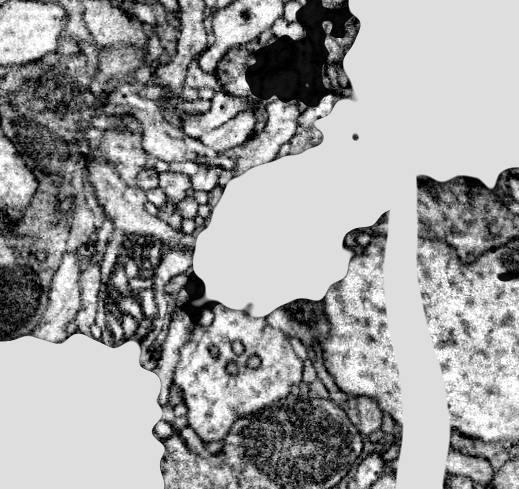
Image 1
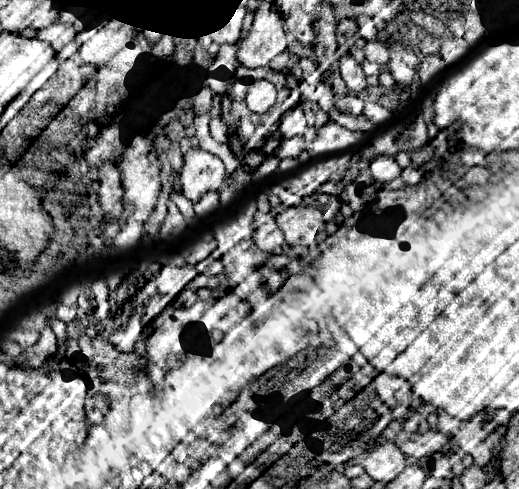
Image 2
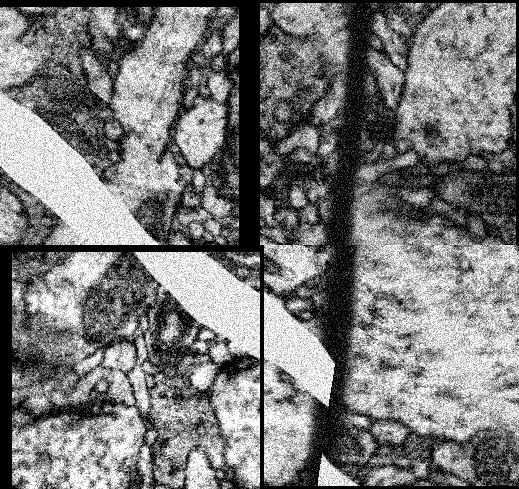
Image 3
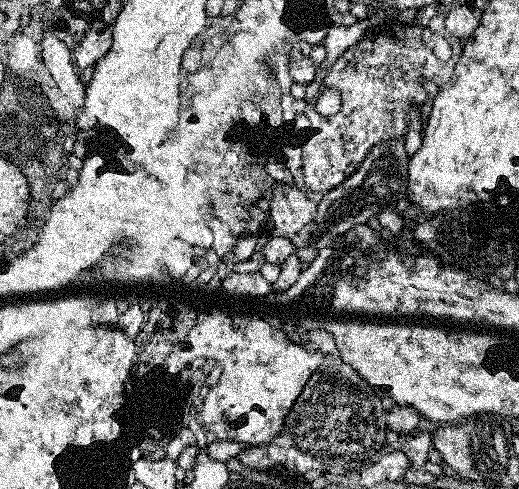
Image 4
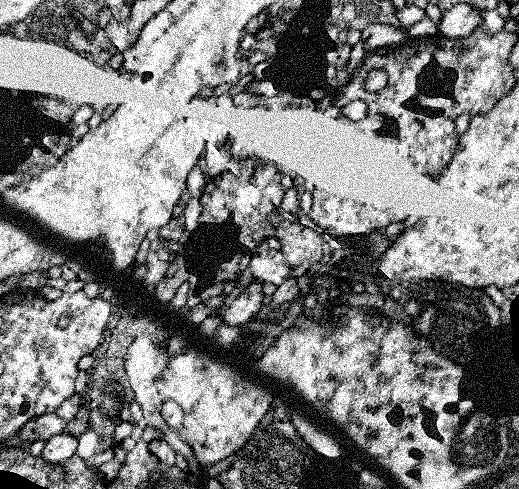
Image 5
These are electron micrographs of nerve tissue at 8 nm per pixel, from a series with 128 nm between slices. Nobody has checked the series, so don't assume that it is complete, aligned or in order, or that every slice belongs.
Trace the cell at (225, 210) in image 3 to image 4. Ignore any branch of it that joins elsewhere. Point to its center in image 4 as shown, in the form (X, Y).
(224, 241)

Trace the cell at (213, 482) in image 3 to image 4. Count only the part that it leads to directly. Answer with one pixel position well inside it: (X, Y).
(210, 476)

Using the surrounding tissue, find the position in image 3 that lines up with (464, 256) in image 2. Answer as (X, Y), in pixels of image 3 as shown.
(434, 267)

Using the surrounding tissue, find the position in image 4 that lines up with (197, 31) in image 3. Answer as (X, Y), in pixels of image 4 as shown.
(175, 51)

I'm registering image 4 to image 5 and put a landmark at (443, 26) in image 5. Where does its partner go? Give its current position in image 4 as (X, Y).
(383, 5)

